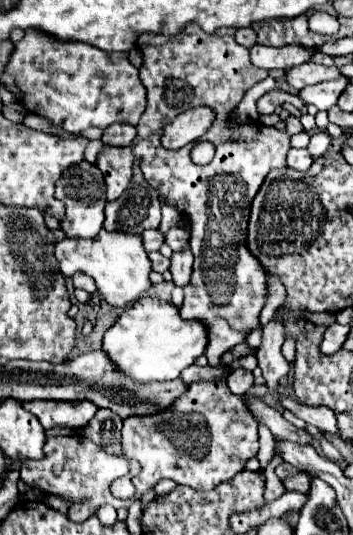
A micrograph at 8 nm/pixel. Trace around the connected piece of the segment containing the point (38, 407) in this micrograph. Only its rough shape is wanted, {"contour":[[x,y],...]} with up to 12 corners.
{"contour":[[30,401],[44,429],[82,429],[98,411],[92,401]]}

